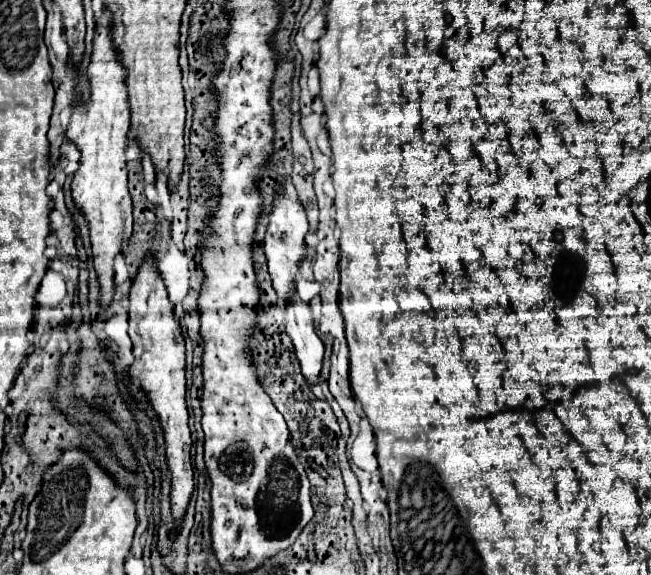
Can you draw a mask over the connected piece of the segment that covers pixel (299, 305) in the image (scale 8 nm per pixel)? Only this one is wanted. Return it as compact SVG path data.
M296 294L296 300L286 308L286 332L294 342L296 358L302 366L302 374L310 386L318 386L320 370L324 360L324 344L316 334L312 322L310 304L302 302Z

